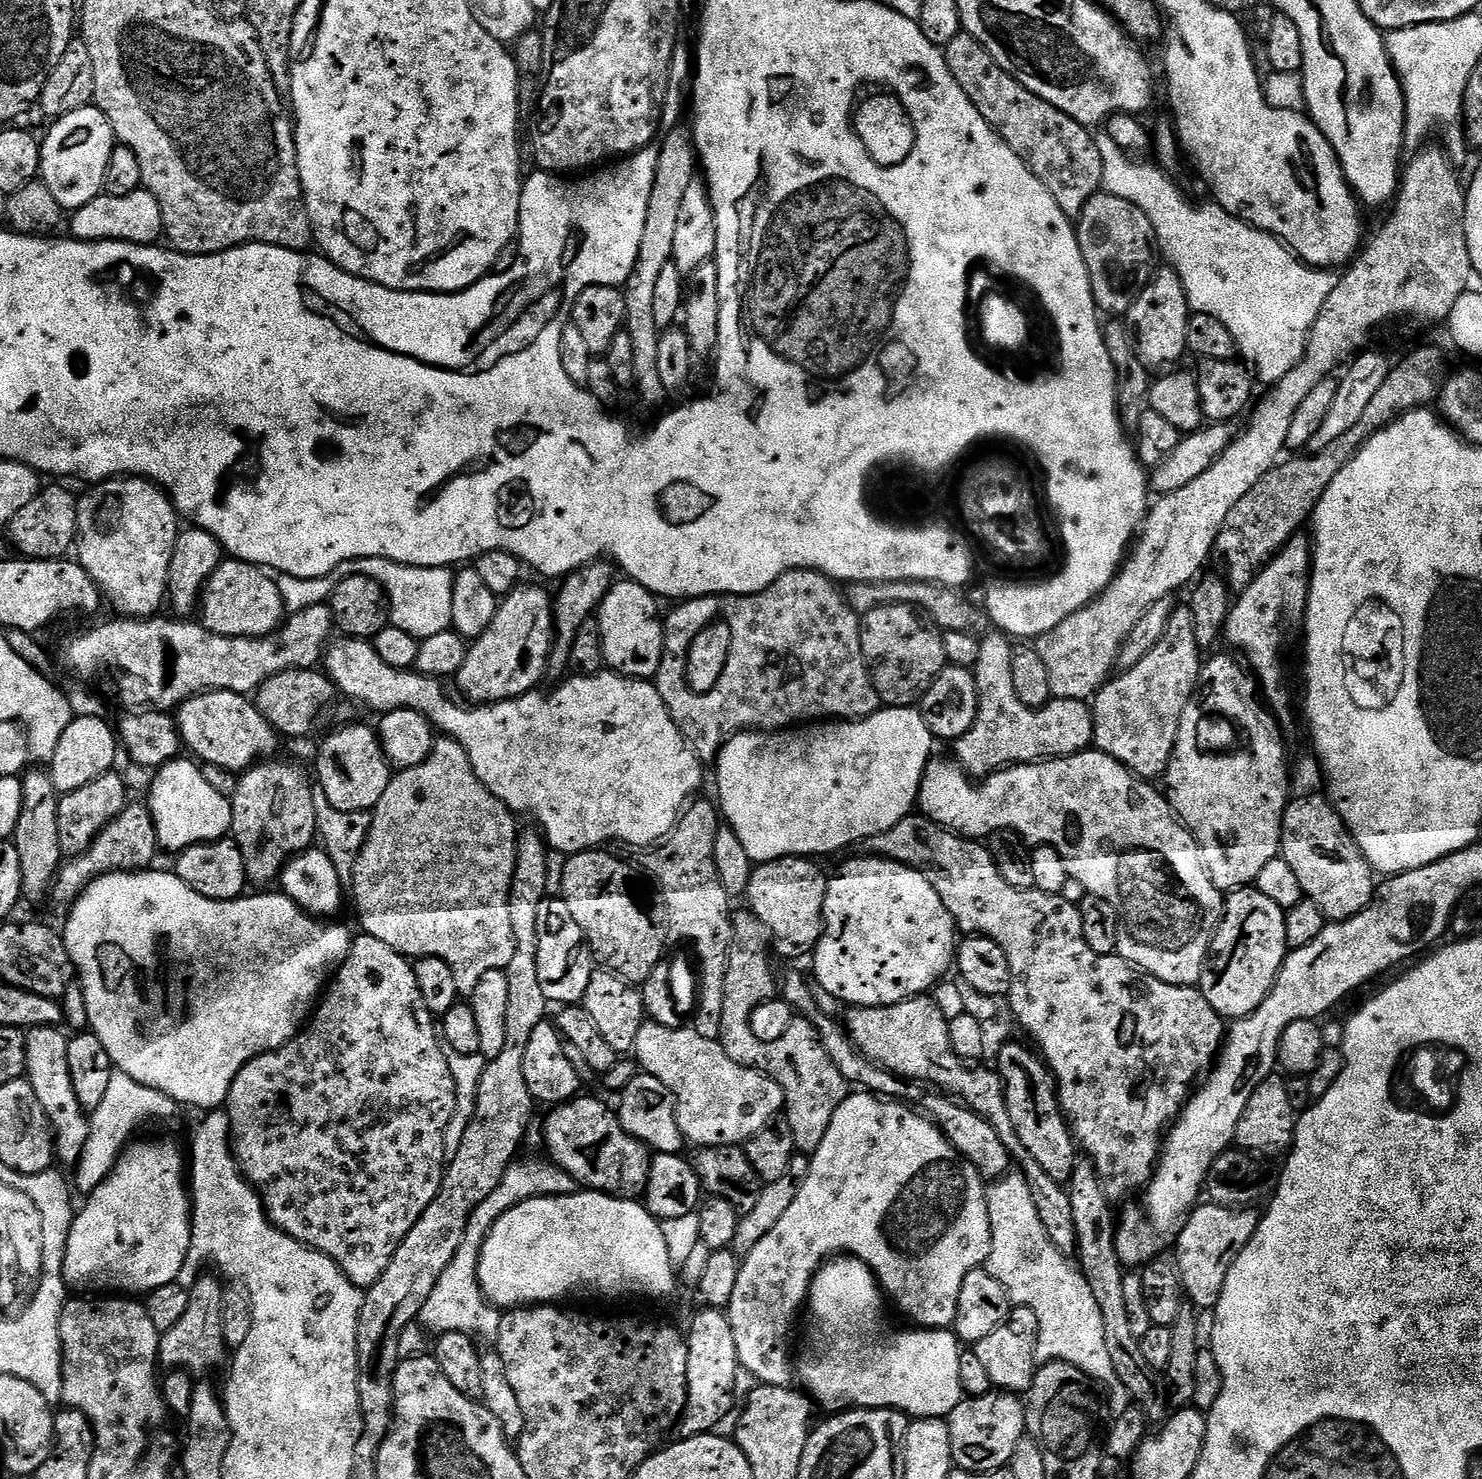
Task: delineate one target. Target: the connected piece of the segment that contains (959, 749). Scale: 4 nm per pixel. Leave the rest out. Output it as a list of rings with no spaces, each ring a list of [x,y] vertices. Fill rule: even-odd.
[[[995,635],[980,640],[980,653],[974,669],[978,686],[978,718],[974,718],[974,726],[966,730],[964,737],[955,741],[954,756],[960,767],[973,778],[983,778],[1014,764],[1035,764],[1089,751],[1094,744],[1091,707],[1082,700],[1053,699],[1042,708],[1027,708],[1018,698],[1018,694],[1014,694],[1014,677],[1010,675],[1010,666],[1006,662],[1006,654],[1013,651],[1013,641],[1007,635]]]

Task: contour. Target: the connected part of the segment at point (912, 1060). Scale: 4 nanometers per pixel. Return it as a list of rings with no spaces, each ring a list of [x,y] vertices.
[[[931,995],[912,996],[890,1006],[881,1008],[849,1007],[846,1031],[856,1051],[871,1060],[873,1064],[891,1072],[905,1081],[925,1080],[933,1084],[933,1089],[943,1095],[955,1098],[959,1103],[974,1110],[994,1130],[998,1130],[998,1138],[1002,1138],[1006,1150],[1010,1150],[1015,1167],[1026,1178],[1026,1186],[1030,1186],[1030,1198],[1034,1198],[1034,1207],[1038,1209],[1038,1218],[1042,1218],[1042,1226],[1046,1226],[1046,1234],[1050,1242],[1064,1256],[1072,1258],[1077,1255],[1076,1231],[1074,1230],[1074,1213],[1070,1207],[1067,1187],[1061,1181],[1050,1178],[1042,1166],[1038,1166],[1034,1154],[1022,1146],[1022,1138],[1014,1130],[1014,1122],[1010,1122],[1010,1110],[1004,1097],[1004,1080],[999,1071],[991,1067],[969,1066],[964,1059],[950,1046],[950,1030],[948,1019],[942,1014]]]

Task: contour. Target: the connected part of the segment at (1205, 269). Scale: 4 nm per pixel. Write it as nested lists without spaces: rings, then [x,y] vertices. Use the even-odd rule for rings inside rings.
[[[1097,131],[1095,137],[1098,154],[1102,154],[1103,191],[1138,206],[1138,210],[1150,218],[1159,255],[1163,259],[1165,256],[1168,259],[1165,260],[1167,267],[1173,268],[1178,278],[1182,278],[1189,309],[1210,314],[1210,318],[1218,318],[1218,322],[1222,322],[1222,326],[1234,334],[1237,353],[1254,369],[1255,379],[1259,383],[1261,380],[1264,386],[1271,386],[1286,378],[1286,374],[1290,374],[1290,370],[1294,370],[1296,363],[1304,356],[1308,336],[1326,298],[1330,298],[1330,290],[1334,290],[1337,273],[1311,267],[1299,258],[1294,259],[1294,253],[1288,245],[1269,232],[1251,228],[1245,220],[1231,216],[1215,202],[1195,204],[1187,200],[1183,190],[1168,177],[1171,175],[1165,169],[1152,162],[1139,164],[1136,161],[1139,159],[1124,152],[1122,146],[1118,146],[1118,142],[1108,136],[1107,131]]]

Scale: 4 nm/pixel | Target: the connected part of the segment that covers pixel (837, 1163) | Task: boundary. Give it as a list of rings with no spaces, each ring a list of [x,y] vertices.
[[[863,1090],[850,1094],[838,1110],[834,1110],[834,1118],[830,1121],[830,1130],[826,1130],[826,1138],[822,1138],[822,1146],[811,1157],[808,1165],[808,1177],[804,1179],[800,1189],[796,1192],[794,1202],[790,1202],[790,1210],[782,1214],[778,1226],[766,1234],[762,1242],[749,1249],[743,1257],[738,1274],[738,1286],[734,1288],[734,1298],[726,1309],[730,1326],[734,1326],[734,1343],[738,1346],[738,1358],[741,1369],[756,1379],[760,1384],[773,1384],[779,1388],[787,1388],[794,1380],[794,1364],[788,1357],[788,1335],[796,1324],[796,1315],[800,1307],[807,1305],[813,1287],[813,1280],[829,1260],[839,1257],[841,1254],[855,1256],[861,1260],[880,1281],[887,1299],[892,1300],[912,1319],[913,1325],[922,1328],[938,1328],[948,1330],[956,1323],[956,1311],[958,1310],[958,1294],[962,1290],[962,1282],[966,1282],[966,1274],[970,1270],[987,1265],[990,1254],[990,1218],[988,1217],[988,1197],[986,1195],[985,1181],[981,1180],[978,1170],[969,1160],[961,1156],[959,1150],[944,1137],[937,1125],[933,1124],[927,1115],[919,1111],[911,1112],[903,1108],[903,1103],[893,1102],[888,1098],[871,1095]]]

